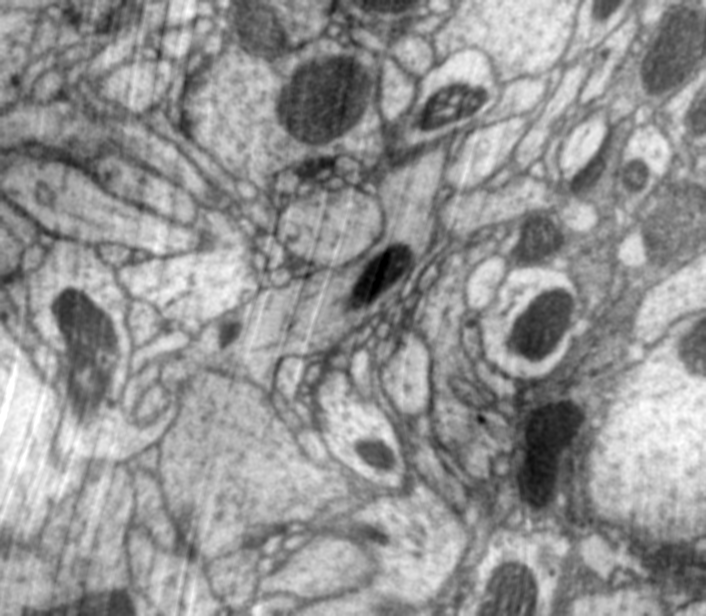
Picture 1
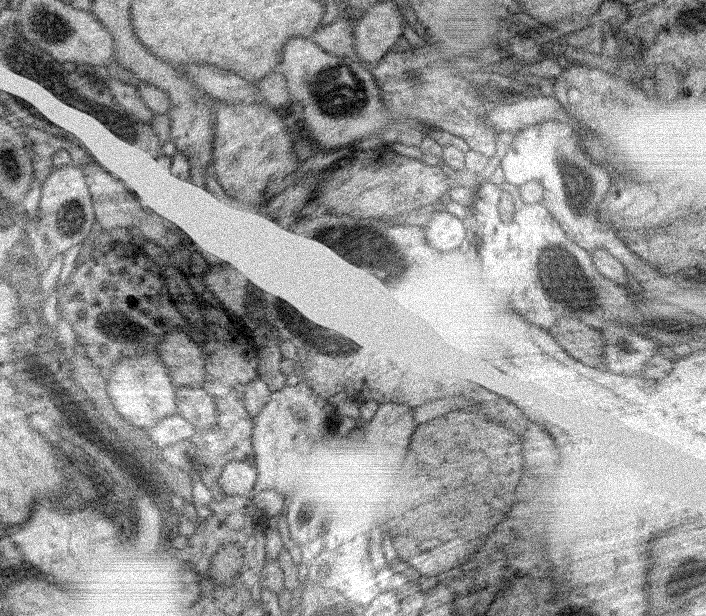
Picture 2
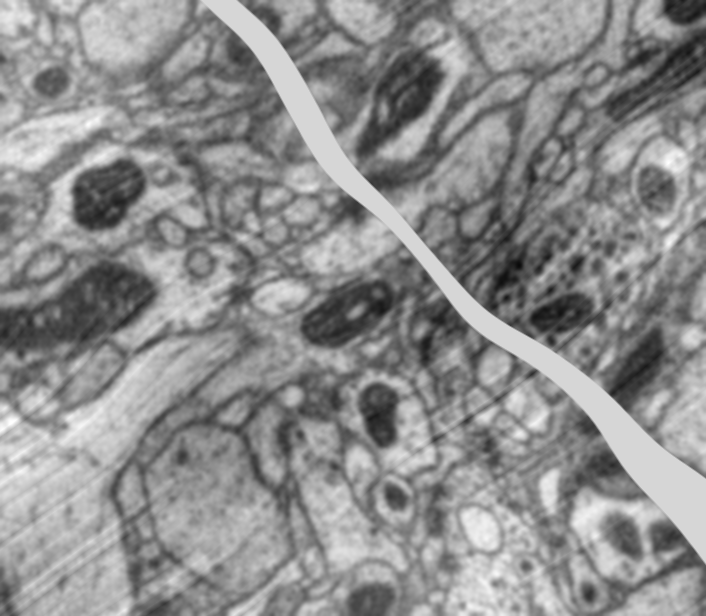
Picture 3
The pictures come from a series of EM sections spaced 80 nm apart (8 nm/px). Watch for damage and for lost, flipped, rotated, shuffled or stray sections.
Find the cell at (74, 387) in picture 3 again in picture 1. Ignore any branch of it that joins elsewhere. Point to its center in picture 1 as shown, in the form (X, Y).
(146, 324)

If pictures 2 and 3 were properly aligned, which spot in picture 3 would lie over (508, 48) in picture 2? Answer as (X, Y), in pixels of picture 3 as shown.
(188, 71)

